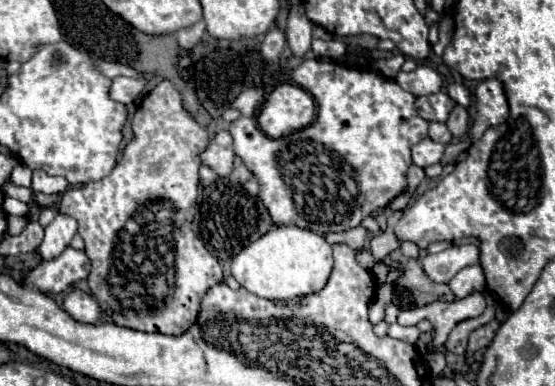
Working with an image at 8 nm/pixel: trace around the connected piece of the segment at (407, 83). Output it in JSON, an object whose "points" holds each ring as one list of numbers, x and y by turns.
{"points":[[419,66,413,72,399,72,399,76,395,78,395,82,403,90,409,90,413,96,435,94,443,86,441,76,433,68,429,68,429,66]]}

